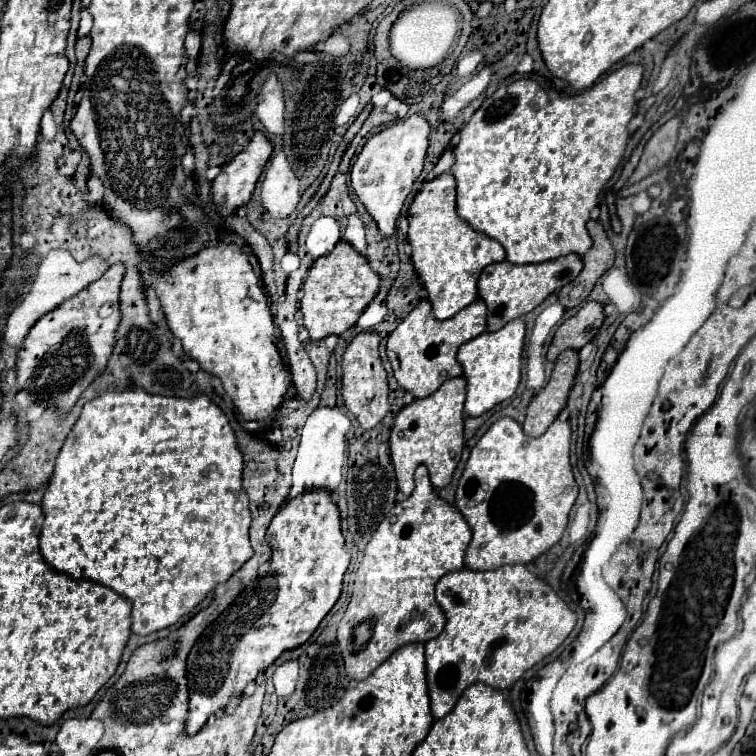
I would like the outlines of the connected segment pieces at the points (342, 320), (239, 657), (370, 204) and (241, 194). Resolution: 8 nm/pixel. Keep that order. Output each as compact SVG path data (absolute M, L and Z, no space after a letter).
M339 241L329 255L319 257L313 263L305 279L301 313L309 337L313 341L319 341L325 335L331 333L341 335L343 331L347 331L351 325L357 323L363 309L375 299L377 289L379 289L379 275L371 271L367 257L355 251L347 241Z
M303 491L285 501L273 517L265 539L273 551L269 573L259 585L245 587L233 605L203 631L189 653L187 681L191 707L185 727L189 735L197 733L209 715L223 709L231 695L241 695L245 685L285 649L303 645L339 599L349 553L341 533L341 511L331 491Z
M411 115L403 123L391 125L381 133L373 135L363 145L363 151L359 153L351 169L351 185L359 195L359 199L363 201L365 209L375 219L381 235L385 237L395 235L395 223L399 219L403 203L423 169L423 159L429 143L427 137L429 137L429 123L419 115Z
M255 131L255 133L251 135L247 147L245 147L241 153L237 153L229 163L223 165L219 177L213 181L213 187L211 187L213 201L215 201L215 205L219 207L221 215L233 213L235 209L239 209L241 205L245 205L245 203L251 199L251 195L253 195L253 191L255 191L255 183L257 183L257 179L259 179L259 175L261 175L265 163L269 161L271 153L273 153L273 143L271 143L271 139L269 139L263 131Z

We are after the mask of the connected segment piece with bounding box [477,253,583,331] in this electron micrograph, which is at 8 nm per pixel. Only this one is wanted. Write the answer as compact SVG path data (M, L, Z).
M569 253L565 257L559 259L551 259L545 263L535 263L535 265L515 265L509 261L501 261L501 263L491 263L489 267L485 267L485 271L479 277L479 297L487 303L489 315L487 315L487 331L499 331L501 327L505 327L509 321L527 315L529 311L533 311L547 295L551 295L553 291L561 289L563 285L567 285L569 281L573 281L583 269L583 261L581 255L577 253Z

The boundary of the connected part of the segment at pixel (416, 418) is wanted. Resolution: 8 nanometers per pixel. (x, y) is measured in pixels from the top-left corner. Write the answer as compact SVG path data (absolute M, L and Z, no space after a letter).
M461 375L461 377L445 381L433 395L415 399L413 403L405 405L397 413L389 445L391 445L391 459L393 459L401 493L411 495L411 491L415 489L413 473L419 463L427 465L433 487L445 487L451 481L451 475L465 447L465 435L463 435L465 393L467 393L467 385Z

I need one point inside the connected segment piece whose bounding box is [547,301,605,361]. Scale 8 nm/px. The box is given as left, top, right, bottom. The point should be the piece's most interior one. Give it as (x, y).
(578, 330)

